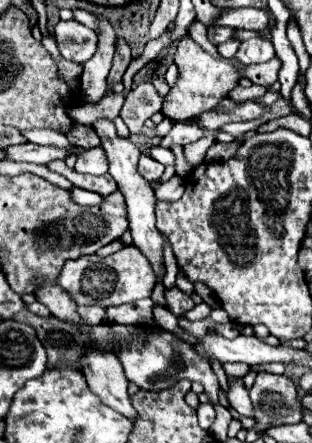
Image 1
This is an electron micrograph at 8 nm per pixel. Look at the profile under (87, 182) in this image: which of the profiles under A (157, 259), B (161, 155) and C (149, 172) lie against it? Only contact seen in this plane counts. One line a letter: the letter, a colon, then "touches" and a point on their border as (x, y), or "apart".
A: touches (113, 179)
B: apart
C: apart

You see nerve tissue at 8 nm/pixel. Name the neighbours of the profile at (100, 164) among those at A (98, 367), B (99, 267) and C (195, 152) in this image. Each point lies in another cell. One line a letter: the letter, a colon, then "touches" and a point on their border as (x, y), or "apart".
A: apart
B: apart
C: apart

